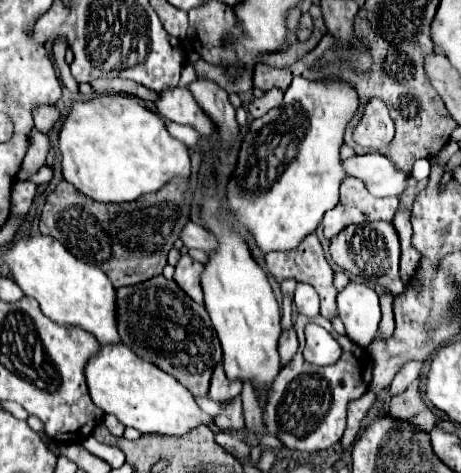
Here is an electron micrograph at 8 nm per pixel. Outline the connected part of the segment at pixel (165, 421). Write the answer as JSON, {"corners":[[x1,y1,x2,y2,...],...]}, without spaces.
{"corners":[[105,344,87,362,85,380,95,406,105,414,115,414,125,426,137,428,139,432,175,434,183,436,191,428,211,424,211,416,199,410,193,394,179,384,171,374,163,372,155,364,135,356,125,344]]}

